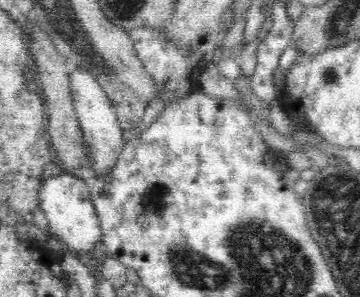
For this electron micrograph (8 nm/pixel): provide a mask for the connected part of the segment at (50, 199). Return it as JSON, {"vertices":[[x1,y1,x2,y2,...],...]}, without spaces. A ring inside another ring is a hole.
{"vertices":[[65,172,43,180,38,192,40,208,46,214,49,223,47,227,49,234,57,236,64,248,74,254,87,253,102,240,100,220,90,196,87,181]]}

